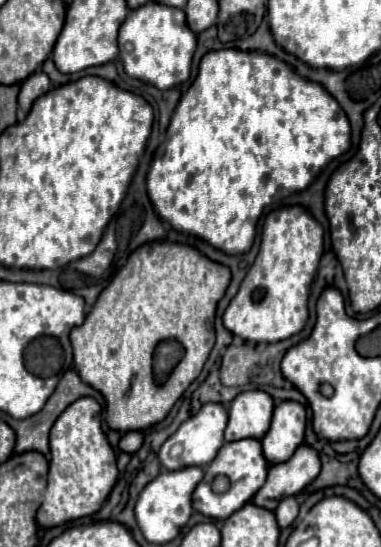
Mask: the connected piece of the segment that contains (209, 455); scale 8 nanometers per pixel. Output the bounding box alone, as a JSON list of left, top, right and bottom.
[158,402,226,470]

